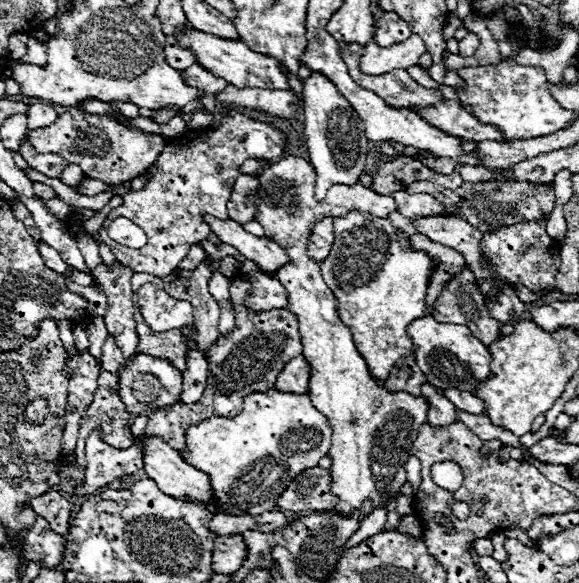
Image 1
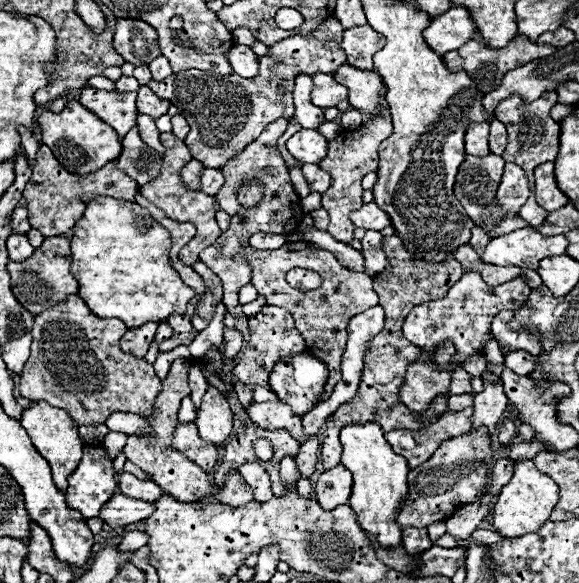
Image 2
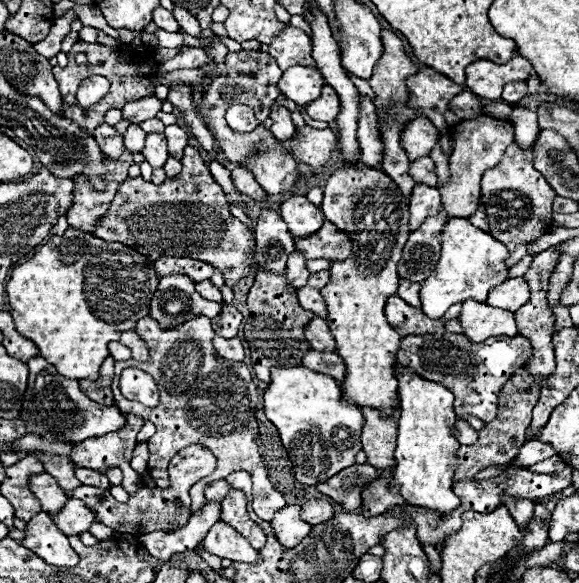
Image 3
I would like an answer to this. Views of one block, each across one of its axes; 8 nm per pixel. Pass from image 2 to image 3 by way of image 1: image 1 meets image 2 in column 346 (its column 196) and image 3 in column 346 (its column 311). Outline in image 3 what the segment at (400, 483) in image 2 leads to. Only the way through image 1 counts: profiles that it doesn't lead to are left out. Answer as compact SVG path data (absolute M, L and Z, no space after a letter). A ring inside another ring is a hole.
M304 366L272 370L272 380L264 392L264 412L268 420L278 428L280 440L294 464L294 476L302 484L316 486L332 478L336 472L352 466L356 462L356 454L362 450L360 430L364 426L364 416L358 410L358 406L344 402L342 390L332 376L312 372Z

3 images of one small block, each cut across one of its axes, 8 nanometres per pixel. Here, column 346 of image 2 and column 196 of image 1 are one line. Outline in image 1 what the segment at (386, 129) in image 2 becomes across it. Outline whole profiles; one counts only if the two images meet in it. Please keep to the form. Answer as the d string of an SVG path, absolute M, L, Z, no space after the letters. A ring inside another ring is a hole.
M234 110L222 114L216 130L212 126L208 130L188 130L186 134L180 134L176 140L168 142L164 152L156 158L156 164L148 168L146 174L150 178L146 180L146 186L142 190L124 194L122 204L106 216L100 230L100 240L108 244L116 258L122 264L128 264L134 272L144 272L158 278L172 274L178 268L180 260L186 258L188 248L208 238L210 228L208 224L204 224L202 214L212 214L220 220L228 220L226 202L230 188L240 174L242 162L246 162L248 158L280 158L286 152L286 146L288 138L278 128ZM118 216L132 220L146 232L148 244L144 248L126 248L106 236L108 222Z

